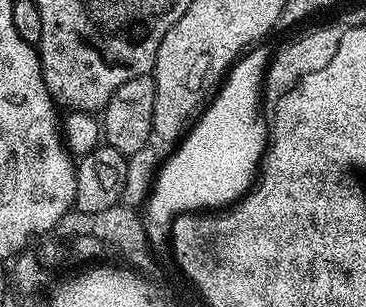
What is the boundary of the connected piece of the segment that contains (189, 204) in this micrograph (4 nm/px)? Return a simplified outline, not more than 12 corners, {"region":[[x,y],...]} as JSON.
{"region":[[256,44],[160,166],[150,250],[182,213],[242,198],[266,152]]}

